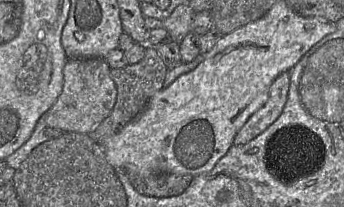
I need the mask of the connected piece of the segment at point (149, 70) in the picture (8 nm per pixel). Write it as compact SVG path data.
M164 27L151 30L147 43L144 44L146 46L145 56L140 62L110 70L117 89L116 102L110 115L94 131L88 134L93 141L102 143L105 139L116 134L125 125L137 118L146 108L153 95L164 88L163 83L168 68L156 51L155 46L167 39L169 39L169 35Z

